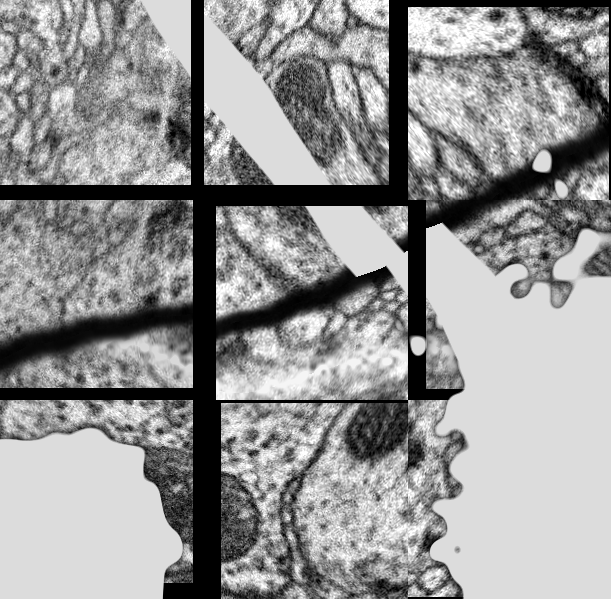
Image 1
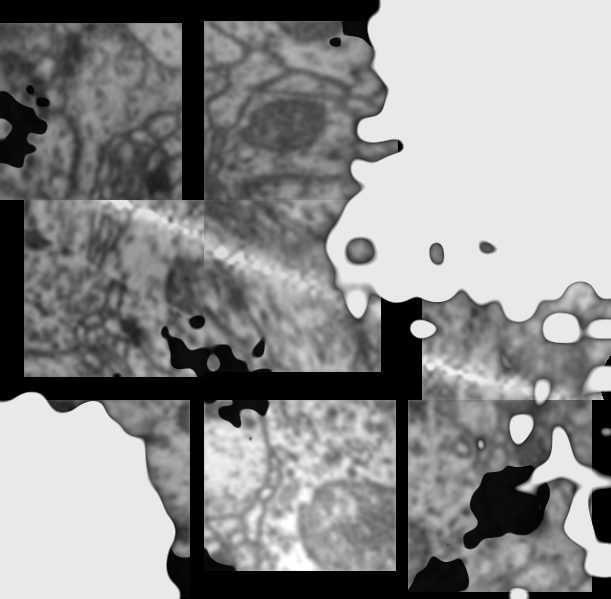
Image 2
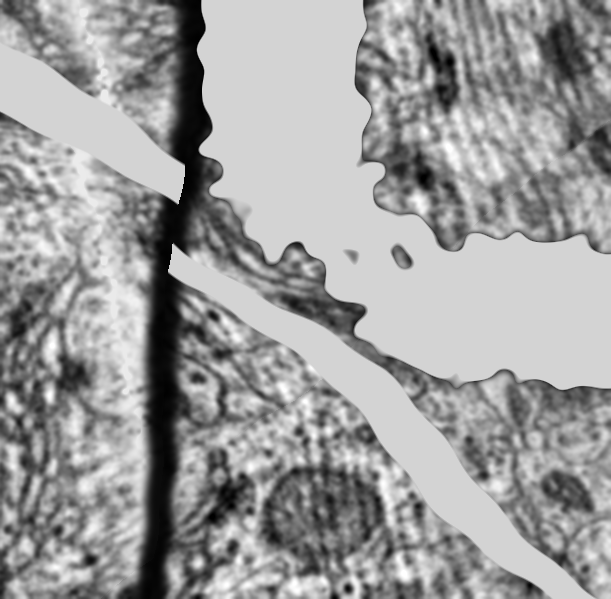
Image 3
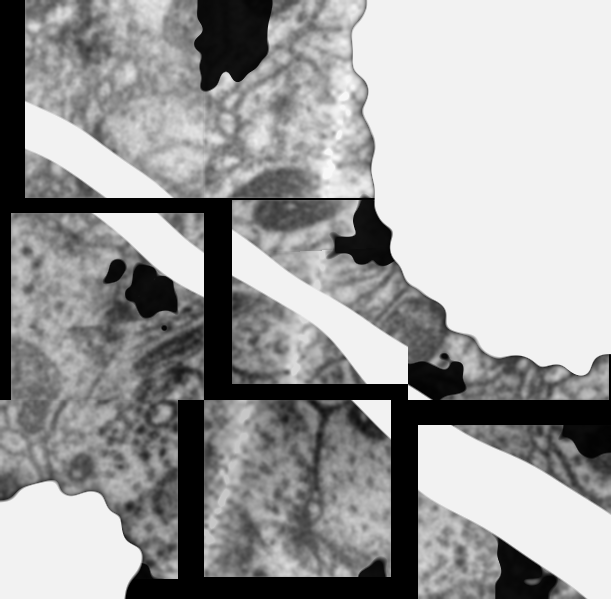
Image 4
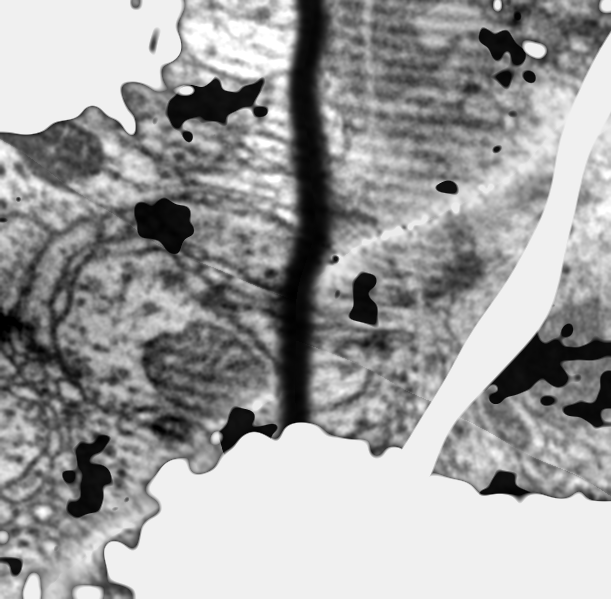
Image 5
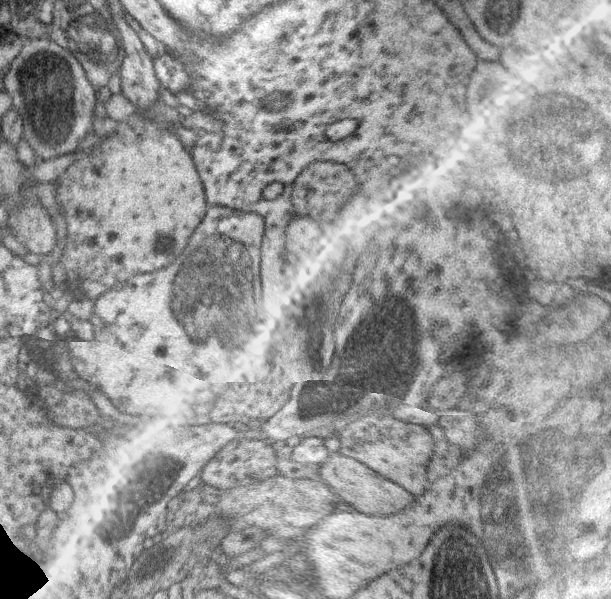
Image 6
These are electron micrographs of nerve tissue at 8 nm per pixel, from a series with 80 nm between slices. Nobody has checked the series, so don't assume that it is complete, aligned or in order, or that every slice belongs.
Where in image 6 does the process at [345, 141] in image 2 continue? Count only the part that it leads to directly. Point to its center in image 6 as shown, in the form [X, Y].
[388, 446]

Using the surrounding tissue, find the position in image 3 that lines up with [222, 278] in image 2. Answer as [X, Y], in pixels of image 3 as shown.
[200, 336]

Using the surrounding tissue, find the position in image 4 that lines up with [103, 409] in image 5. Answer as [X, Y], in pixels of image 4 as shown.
[480, 388]

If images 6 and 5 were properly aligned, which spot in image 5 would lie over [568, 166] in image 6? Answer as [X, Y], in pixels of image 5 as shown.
[586, 326]

